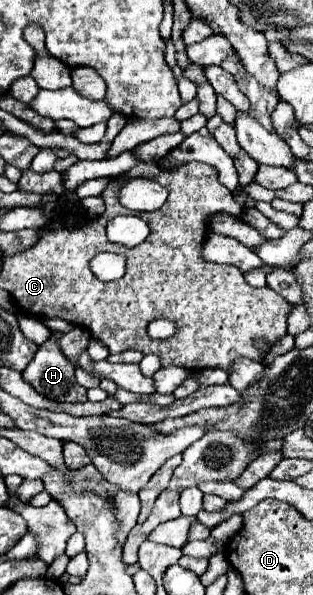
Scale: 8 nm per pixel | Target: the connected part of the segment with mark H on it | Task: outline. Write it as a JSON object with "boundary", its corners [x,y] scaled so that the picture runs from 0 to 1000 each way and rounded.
{"boundary":[[[163,556],[163,566],[118,587],[105,607],[73,624],[73,637],[150,671],[272,677],[278,661],[240,640],[240,613],[201,597],[182,576],[195,563],[188,556]]]}

